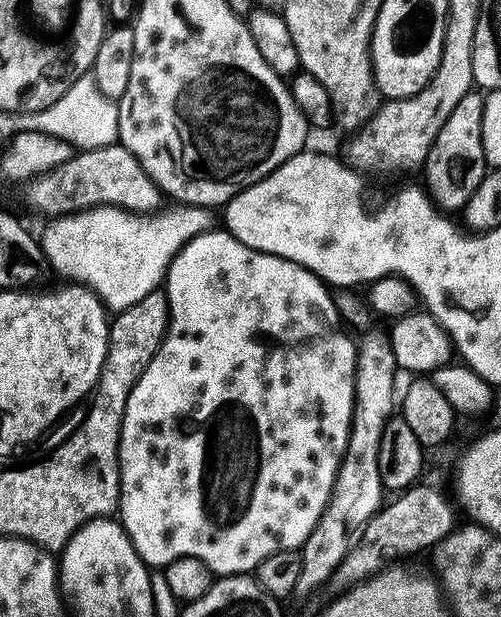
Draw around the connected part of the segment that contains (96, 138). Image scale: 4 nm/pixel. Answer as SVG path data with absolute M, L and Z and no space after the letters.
M94 75L82 76L53 106L40 112L23 114L18 117L18 127L25 132L44 132L46 135L56 136L71 144L75 150L88 148L104 148L116 143L119 138L119 105L101 95L95 86Z

